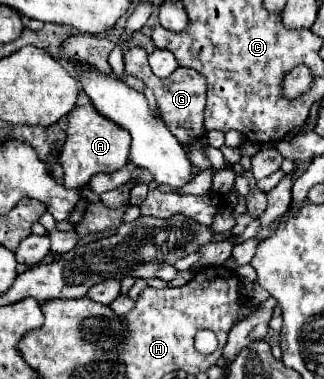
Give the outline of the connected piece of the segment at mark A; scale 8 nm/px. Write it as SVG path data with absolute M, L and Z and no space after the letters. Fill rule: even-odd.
M85 101L67 115L67 139L59 155L59 163L65 171L63 185L67 189L81 189L91 181L91 177L99 173L113 173L121 169L127 159L129 131L121 131L121 127L117 127L117 123L113 123L111 119L101 119L101 115L93 111L93 103Z

